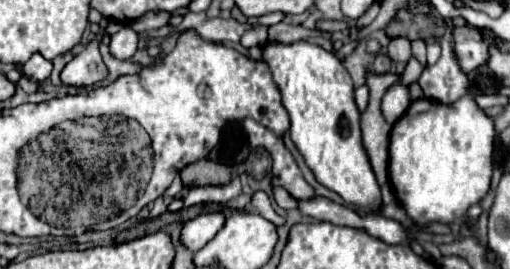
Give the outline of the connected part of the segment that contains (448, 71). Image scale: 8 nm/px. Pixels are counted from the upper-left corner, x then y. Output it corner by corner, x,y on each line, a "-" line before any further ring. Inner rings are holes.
451,19
447,20
446,31
441,37
441,58
437,64
427,66
419,78
419,86
423,90
423,96
435,102
455,102
463,98
465,94
471,94
471,84
467,74
461,70
457,58
451,50

